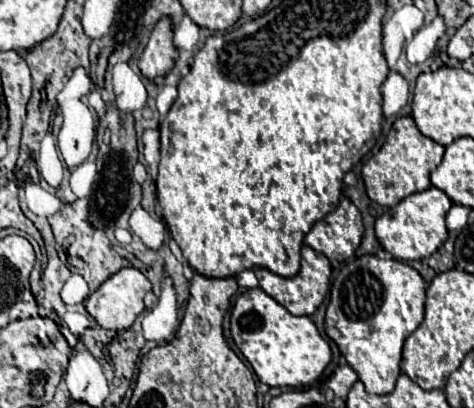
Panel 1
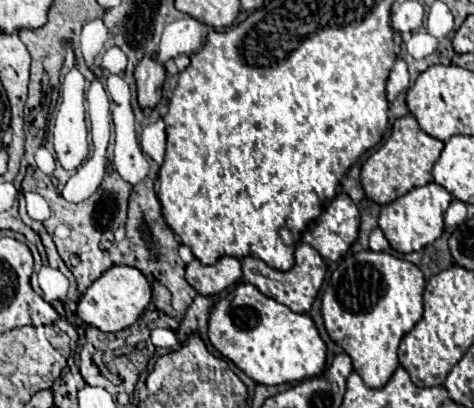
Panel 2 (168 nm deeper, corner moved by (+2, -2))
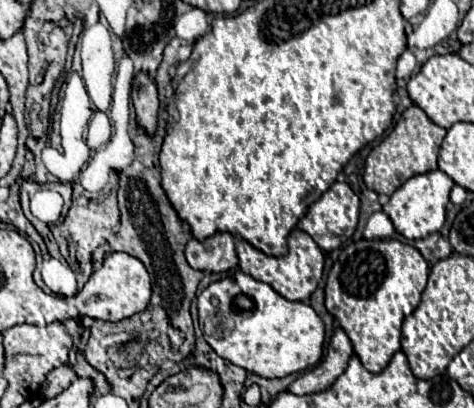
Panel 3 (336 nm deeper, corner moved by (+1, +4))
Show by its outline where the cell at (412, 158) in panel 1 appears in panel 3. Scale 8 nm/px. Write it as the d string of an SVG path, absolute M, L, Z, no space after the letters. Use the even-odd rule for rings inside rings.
M409 106L401 114L395 128L387 134L387 138L369 152L367 162L365 162L365 172L363 172L363 180L367 188L375 190L377 194L391 196L403 182L407 182L415 174L425 174L425 172L435 170L439 148L445 134L447 130L433 124L419 106Z

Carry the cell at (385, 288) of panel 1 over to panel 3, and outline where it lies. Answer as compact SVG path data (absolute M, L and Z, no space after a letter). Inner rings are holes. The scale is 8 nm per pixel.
M359 240L351 242L345 246L333 264L329 276L327 276L327 286L325 286L325 308L329 314L339 322L339 326L345 330L349 336L355 354L359 356L361 364L373 372L379 374L385 370L387 362L391 362L393 354L401 350L399 338L401 338L401 324L403 320L413 314L413 310L421 302L421 294L427 284L427 274L429 266L419 254L417 248L403 244L399 240Z

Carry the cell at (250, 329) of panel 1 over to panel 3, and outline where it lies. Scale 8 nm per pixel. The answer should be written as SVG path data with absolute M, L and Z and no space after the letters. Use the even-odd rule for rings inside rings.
M233 272L231 276L209 284L199 296L199 324L203 328L203 338L207 344L225 360L233 362L247 372L253 372L263 378L283 378L301 370L315 366L323 356L323 322L315 310L303 302L291 302L279 296L269 284L259 282L243 272Z

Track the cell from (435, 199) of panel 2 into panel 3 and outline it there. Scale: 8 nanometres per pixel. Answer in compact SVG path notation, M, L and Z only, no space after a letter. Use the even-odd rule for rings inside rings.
M433 170L427 174L419 174L409 178L401 188L397 188L391 196L391 200L383 206L383 212L391 218L395 230L405 236L407 240L421 240L445 224L445 206L449 202L449 192L453 188L453 180L441 172Z

